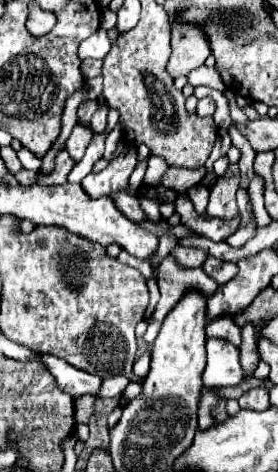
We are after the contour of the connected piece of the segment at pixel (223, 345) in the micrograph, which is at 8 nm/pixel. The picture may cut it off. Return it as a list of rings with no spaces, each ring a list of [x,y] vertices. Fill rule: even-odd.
[[[207,339],[207,367],[203,373],[203,383],[207,387],[235,387],[243,381],[243,367],[241,367],[241,349],[229,343],[227,339]]]

